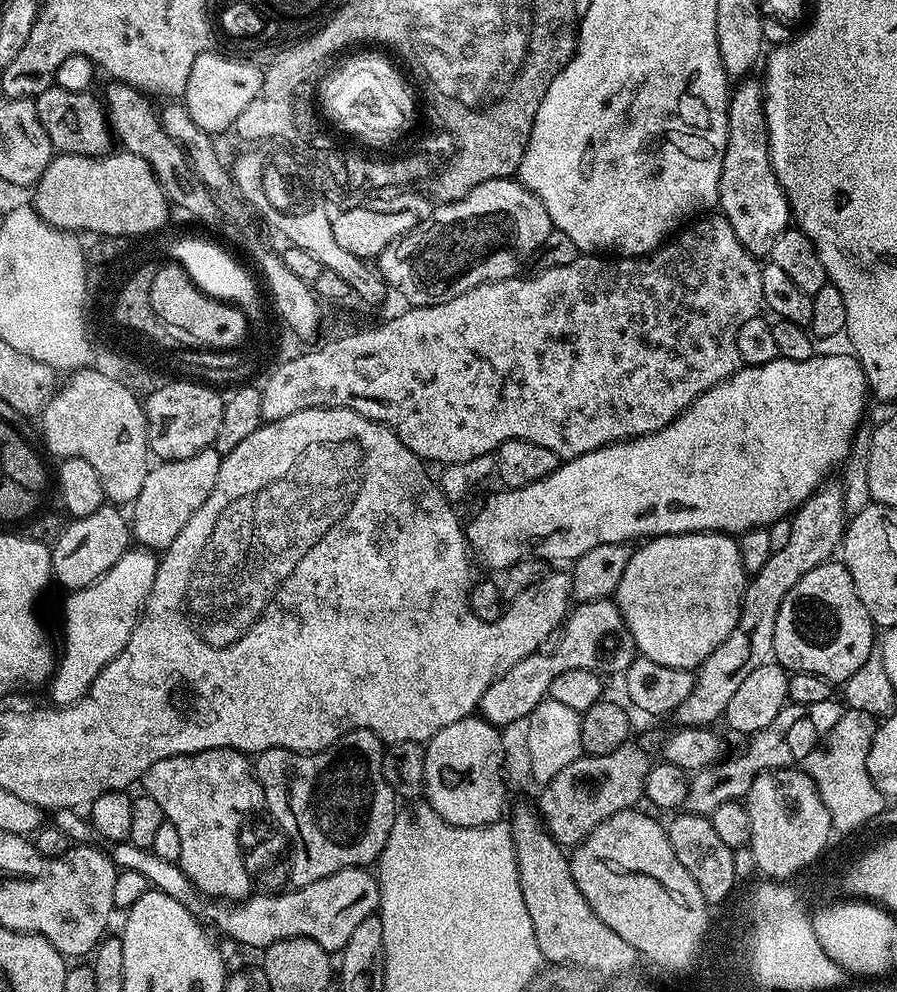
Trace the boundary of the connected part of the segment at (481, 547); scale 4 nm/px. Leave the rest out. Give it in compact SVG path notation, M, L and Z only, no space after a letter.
M814 354L806 362L794 362L777 358L765 364L741 366L736 373L727 376L718 386L706 390L678 418L674 418L662 430L651 432L645 436L635 436L632 440L617 440L598 450L590 450L590 454L582 454L573 460L566 460L559 468L538 482L530 482L530 486L521 488L504 488L493 496L488 496L480 504L480 509L466 520L466 539L471 555L476 556L488 568L507 570L510 565L529 558L534 560L568 560L575 562L586 550L594 550L594 546L603 544L628 544L643 541L654 536L677 536L687 532L726 532L739 534L749 532L751 528L767 528L775 520L785 519L789 514L814 495L816 489L829 479L832 471L839 469L848 459L849 448L855 432L865 419L864 407L870 401L868 379L864 376L864 368L855 355L820 356Z

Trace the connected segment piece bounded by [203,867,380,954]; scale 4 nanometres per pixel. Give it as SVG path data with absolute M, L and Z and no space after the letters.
M367 867L338 870L310 886L293 887L281 896L252 894L243 902L228 903L219 898L205 899L205 921L213 920L226 935L248 948L263 950L286 938L310 938L330 954L339 953L350 942L350 934L366 918L377 915L380 881Z

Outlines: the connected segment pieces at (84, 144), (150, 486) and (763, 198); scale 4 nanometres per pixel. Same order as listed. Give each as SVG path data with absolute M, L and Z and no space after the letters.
M53 86L42 90L42 94L34 97L38 122L42 122L42 130L46 130L52 147L57 153L107 156L113 151L114 137L106 123L105 105L99 95L92 95L91 91L75 92Z
M215 447L203 448L190 458L165 460L149 467L146 482L142 482L142 494L130 505L130 536L141 548L163 550L178 538L182 526L194 518L194 510L210 498L214 482L218 482L218 470L222 457Z
M745 78L731 89L728 98L728 141L726 154L722 158L722 178L720 179L719 211L734 226L738 242L746 246L752 256L764 258L771 253L778 234L790 227L790 209L786 194L780 189L774 166L770 162L768 149L768 127L764 121L764 85L759 79Z

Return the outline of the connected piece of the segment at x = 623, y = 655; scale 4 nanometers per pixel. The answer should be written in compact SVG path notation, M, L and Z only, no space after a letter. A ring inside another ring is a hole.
M615 599L585 600L577 603L567 613L562 642L553 652L527 656L515 664L482 694L479 715L491 724L505 726L527 721L532 711L551 693L554 678L566 670L590 670L607 674L623 672L637 658L636 643L618 610ZM577 607L577 608L576 608ZM576 608L576 609L575 609ZM568 626L568 628L567 628Z

